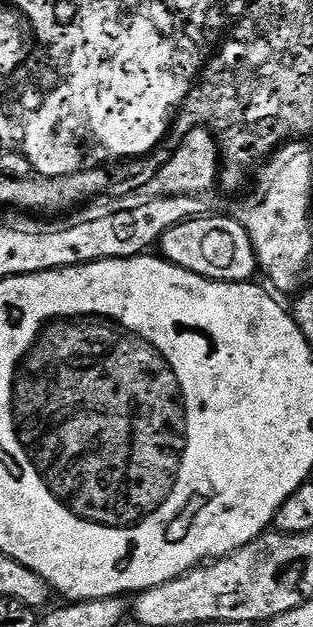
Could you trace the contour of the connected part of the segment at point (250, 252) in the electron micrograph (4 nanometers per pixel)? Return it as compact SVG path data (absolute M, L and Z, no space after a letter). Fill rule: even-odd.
M205 213L198 219L187 219L160 238L158 251L168 262L219 283L246 283L258 271L256 247L248 235L247 226L224 215Z

